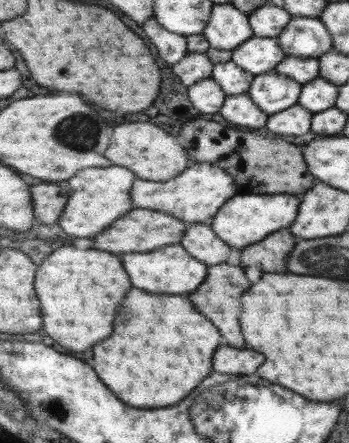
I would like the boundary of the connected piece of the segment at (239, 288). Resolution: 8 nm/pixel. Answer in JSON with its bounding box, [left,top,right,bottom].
[188,263,250,348]

